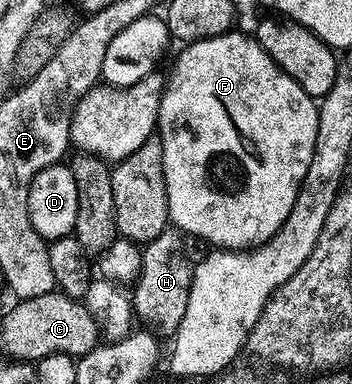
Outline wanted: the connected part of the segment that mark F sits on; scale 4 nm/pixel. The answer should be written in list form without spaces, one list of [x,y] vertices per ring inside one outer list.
[[[229,32],[222,36],[214,36],[210,40],[198,40],[187,43],[184,50],[176,58],[176,64],[166,78],[162,104],[158,108],[156,128],[162,140],[162,168],[166,180],[166,200],[168,201],[168,216],[171,225],[185,235],[193,234],[204,242],[209,242],[209,247],[221,250],[250,250],[253,246],[261,246],[268,242],[278,228],[290,216],[290,208],[294,208],[294,200],[298,196],[300,182],[310,168],[310,160],[314,156],[316,137],[318,136],[318,109],[317,99],[311,98],[278,64],[274,64],[272,57],[261,48],[255,37]]]

